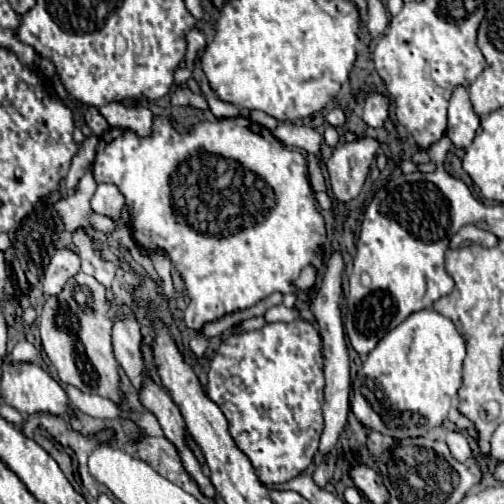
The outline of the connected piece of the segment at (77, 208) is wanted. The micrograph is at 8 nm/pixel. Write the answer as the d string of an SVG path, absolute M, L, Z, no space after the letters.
M85 173L83 179L77 185L77 193L71 197L63 197L61 200L53 203L52 208L56 214L58 223L63 225L65 231L69 233L75 231L77 227L85 229L95 229L103 233L111 233L117 225L131 223L131 215L127 211L127 206L122 210L122 216L119 221L109 219L107 215L97 215L91 211L91 195L95 191L97 183L91 173Z

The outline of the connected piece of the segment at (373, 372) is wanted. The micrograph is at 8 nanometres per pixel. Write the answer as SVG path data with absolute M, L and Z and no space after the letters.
M431 309L417 311L409 315L401 325L397 325L393 331L389 331L363 361L363 377L359 377L359 381L355 381L351 389L351 413L365 429L389 435L393 439L421 437L429 429L441 425L447 419L449 407L455 401L457 391L461 387L463 359L465 339L459 335L451 319Z

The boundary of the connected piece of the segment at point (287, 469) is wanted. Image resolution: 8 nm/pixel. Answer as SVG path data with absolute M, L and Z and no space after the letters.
M295 319L291 323L269 323L255 331L229 335L211 361L207 395L227 417L229 433L237 447L253 463L259 481L269 487L297 477L313 463L313 455L317 453L323 431L323 387L321 337L309 321Z

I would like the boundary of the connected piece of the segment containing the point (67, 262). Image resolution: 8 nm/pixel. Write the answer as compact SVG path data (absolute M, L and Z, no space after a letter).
M57 249L45 269L45 279L43 279L43 291L47 297L57 295L65 281L79 273L79 255L73 249Z

